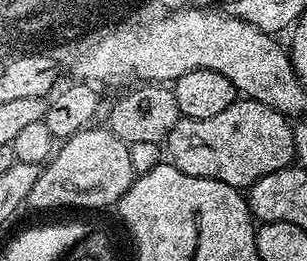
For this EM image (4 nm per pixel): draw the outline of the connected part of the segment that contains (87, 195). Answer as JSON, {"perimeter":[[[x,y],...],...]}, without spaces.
{"perimeter":[[[94,128],[81,129],[57,146],[56,152],[45,162],[32,187],[29,207],[58,209],[61,205],[83,205],[86,209],[98,209],[101,205],[113,206],[126,194],[136,176],[132,171],[132,163],[128,160],[130,147],[116,139],[109,128]]]}

